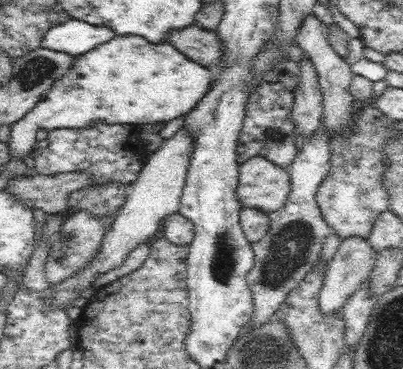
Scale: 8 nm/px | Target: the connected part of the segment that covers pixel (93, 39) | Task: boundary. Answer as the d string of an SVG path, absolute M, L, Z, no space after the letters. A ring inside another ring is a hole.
M77 18L51 27L45 34L41 46L69 55L81 55L107 43L115 37L115 32L107 27L97 27Z

